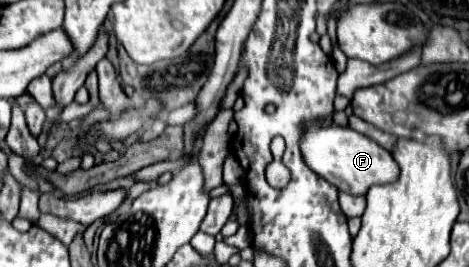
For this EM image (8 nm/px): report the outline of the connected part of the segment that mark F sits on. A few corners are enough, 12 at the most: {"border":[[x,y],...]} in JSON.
{"border":[[350,127],[308,129],[304,161],[338,191],[394,183],[398,163]]}

